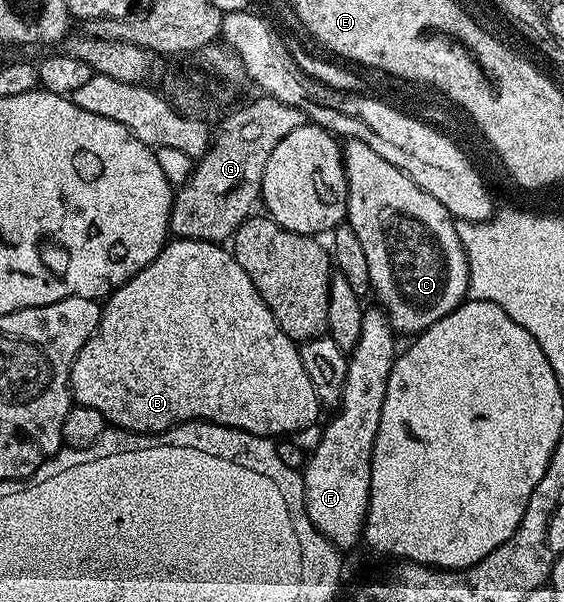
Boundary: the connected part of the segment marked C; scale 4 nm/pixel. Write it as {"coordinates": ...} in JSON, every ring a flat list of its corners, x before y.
{"coordinates":[[347,140,342,150,342,160,346,167,348,187,346,221,352,231,356,231,356,239,360,239,364,247,373,296,378,296,377,304,399,334,420,334,441,317,447,317,468,297,468,259,454,226,455,218,451,217,440,199,432,199,432,195,428,195,428,191,421,189,404,171,380,159,380,155,376,155,368,143]]}

